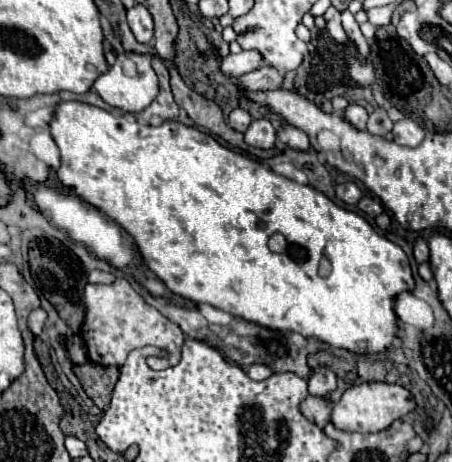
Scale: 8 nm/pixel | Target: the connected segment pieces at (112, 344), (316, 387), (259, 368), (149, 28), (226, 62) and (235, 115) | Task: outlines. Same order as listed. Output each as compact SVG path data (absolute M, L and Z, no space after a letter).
M116 278L112 284L86 284L84 290L84 306L86 306L86 320L82 326L82 340L88 350L88 358L96 364L104 366L122 366L130 346L148 346L148 342L156 348L168 352L166 358L150 358L150 366L154 370L164 370L168 366L178 364L180 348L184 342L184 334L178 324L170 322L162 316L156 308L144 302L140 294L128 284L126 278Z
M318 366L308 378L308 392L312 396L328 396L336 388L336 374L328 366Z
M252 364L250 368L248 368L248 376L252 378L252 380L264 380L264 378L268 378L268 376L272 376L274 372L270 370L270 366L262 366L262 364Z
M136 4L134 8L128 10L128 26L134 32L136 40L142 44L148 44L154 36L154 22L150 12L146 10L146 6Z
M242 50L240 54L228 54L226 58L222 58L220 70L228 78L240 78L242 74L254 72L260 64L262 64L262 54L258 54L258 50Z
M242 108L232 110L230 116L228 116L228 124L230 124L234 130L238 130L238 132L246 132L248 126L250 126L250 122L252 122L250 114L248 114L246 110L242 110Z

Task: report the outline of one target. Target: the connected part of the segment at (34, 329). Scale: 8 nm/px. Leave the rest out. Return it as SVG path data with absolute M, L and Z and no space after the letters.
M42 308L34 310L30 316L28 316L28 328L34 336L40 336L42 334L42 328L44 328L44 322L46 322L46 312Z

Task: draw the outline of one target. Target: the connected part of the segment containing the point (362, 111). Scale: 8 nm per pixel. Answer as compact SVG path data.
M350 104L344 112L346 120L352 122L358 130L366 130L366 122L368 122L368 112L364 106L358 106L358 104Z

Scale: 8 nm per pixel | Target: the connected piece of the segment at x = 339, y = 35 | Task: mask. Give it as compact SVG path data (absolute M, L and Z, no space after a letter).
M330 6L326 12L324 12L324 20L326 20L326 28L328 28L328 32L330 32L330 36L336 40L336 42L340 42L340 44L354 44L354 40L344 32L344 28L342 28L342 24L340 24L340 12L334 8L334 6Z

